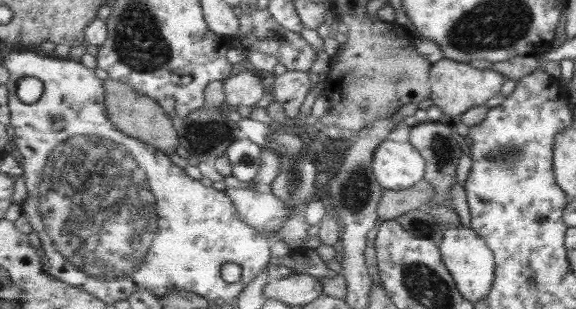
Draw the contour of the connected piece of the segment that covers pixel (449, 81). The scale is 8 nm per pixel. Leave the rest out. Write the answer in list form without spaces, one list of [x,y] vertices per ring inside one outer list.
[[[439,59],[430,65],[428,71],[430,83],[429,98],[434,106],[437,106],[442,114],[456,118],[473,106],[482,106],[486,100],[497,94],[506,80],[500,72],[492,69],[476,69],[468,63],[454,62],[448,59]]]

